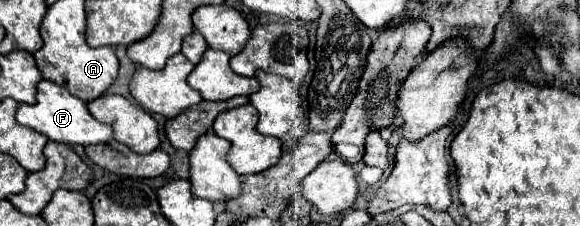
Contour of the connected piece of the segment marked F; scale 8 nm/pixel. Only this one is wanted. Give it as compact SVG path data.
M40 80L36 86L36 104L20 104L16 110L16 120L22 126L28 126L32 130L42 132L44 136L48 136L54 142L64 142L64 144L80 144L80 146L88 146L88 144L100 144L100 142L108 142L112 140L112 126L104 124L104 122L96 122L86 104L76 98L70 96L66 88L48 82L48 80Z

